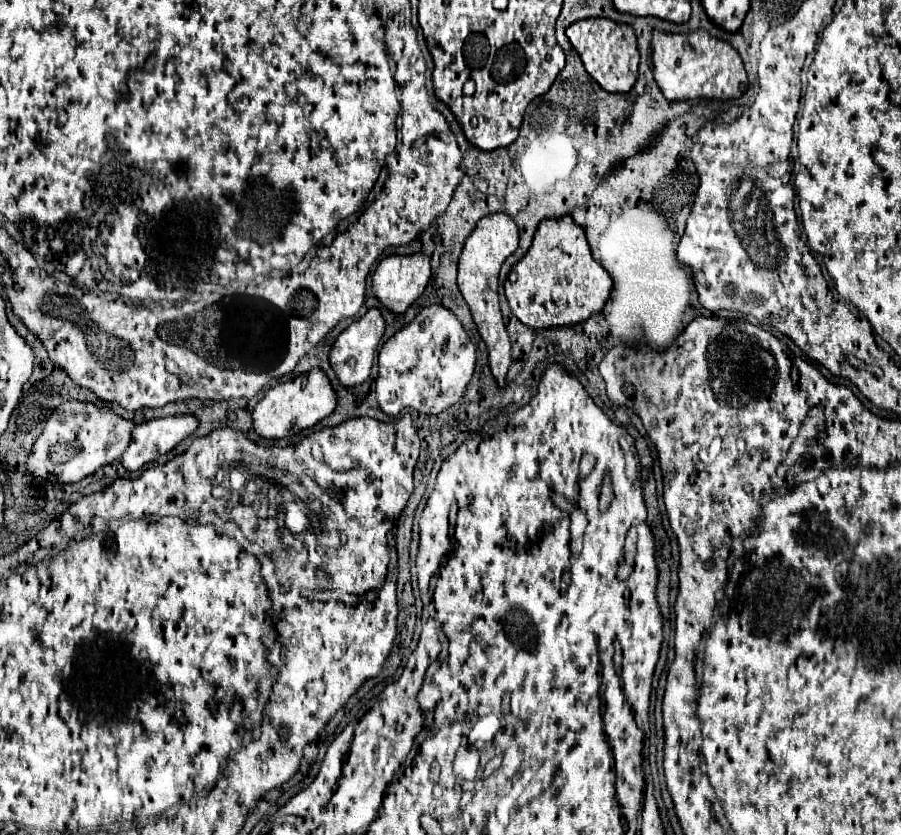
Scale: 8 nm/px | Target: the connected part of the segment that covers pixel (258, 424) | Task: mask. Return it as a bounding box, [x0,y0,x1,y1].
[254,368,338,438]

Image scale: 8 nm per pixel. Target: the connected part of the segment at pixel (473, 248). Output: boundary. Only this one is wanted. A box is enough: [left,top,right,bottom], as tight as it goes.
[458,212,520,386]

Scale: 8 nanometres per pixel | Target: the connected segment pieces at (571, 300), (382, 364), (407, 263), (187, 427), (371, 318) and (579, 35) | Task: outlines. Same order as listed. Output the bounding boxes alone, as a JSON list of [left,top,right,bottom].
[[508,216,612,330],[376,306,476,416],[374,252,430,312],[122,414,200,470],[330,308,384,386],[566,18,638,92]]

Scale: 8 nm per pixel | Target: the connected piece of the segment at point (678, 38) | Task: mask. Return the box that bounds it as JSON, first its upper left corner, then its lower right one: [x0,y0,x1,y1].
[652,30,748,100]

